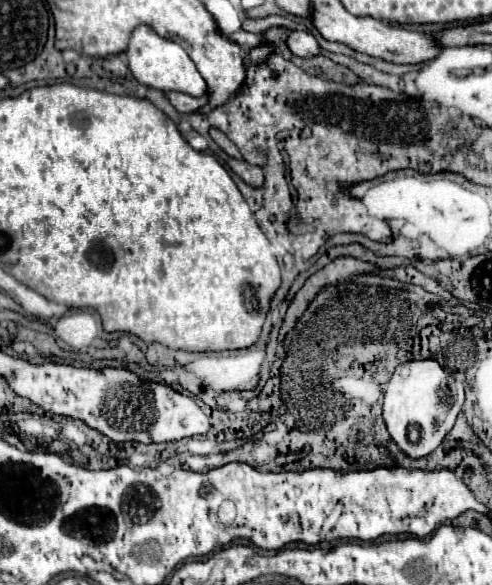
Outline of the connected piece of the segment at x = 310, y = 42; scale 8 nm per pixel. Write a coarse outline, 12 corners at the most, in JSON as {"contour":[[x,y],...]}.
{"contour":[[291,32],[287,48],[295,56],[317,56],[321,52],[309,32]]}

